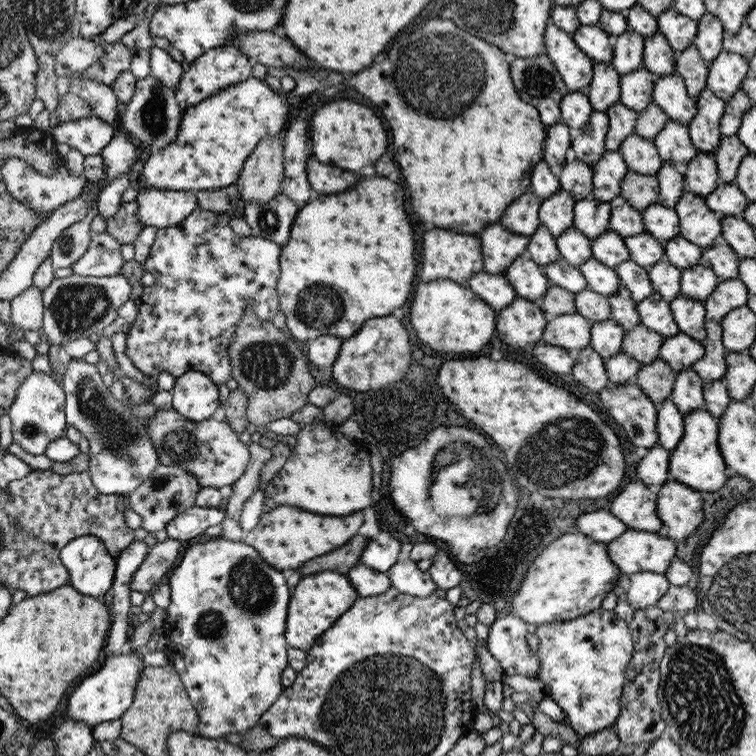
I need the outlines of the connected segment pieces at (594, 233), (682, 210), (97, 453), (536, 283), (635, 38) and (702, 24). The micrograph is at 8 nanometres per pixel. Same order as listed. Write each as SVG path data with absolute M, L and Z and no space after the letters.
M593 198L575 202L572 209L572 226L583 236L593 240L609 232L610 204Z
M684 191L675 204L679 235L702 249L711 248L721 234L720 218L707 209L704 199Z
M71 358L65 365L60 387L64 392L63 412L66 425L74 426L80 432L80 436L84 436L88 441L87 472L93 486L97 492L104 495L127 495L137 488L159 464L153 444L145 432L144 420L131 416L131 410L112 397L109 388L101 382L101 376L94 364Z
M526 255L517 256L509 264L503 276L511 287L515 289L516 296L525 300L537 300L547 290L548 284L541 266L533 262Z
M626 29L612 38L610 64L620 74L635 72L642 66L643 37Z
M709 12L701 15L696 20L697 32L693 38L693 44L698 50L701 60L711 63L722 50L722 24Z

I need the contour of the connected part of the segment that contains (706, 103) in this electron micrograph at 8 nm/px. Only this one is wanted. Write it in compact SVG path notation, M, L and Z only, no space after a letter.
M705 88L694 98L696 112L686 127L693 147L699 152L715 153L722 140L719 118L724 114L724 100Z

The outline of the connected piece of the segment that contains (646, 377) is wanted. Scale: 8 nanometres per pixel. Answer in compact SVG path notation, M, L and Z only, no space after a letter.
M656 357L649 364L641 364L636 372L634 382L647 395L647 398L657 405L665 398L669 399L675 375L674 370L671 370L663 360Z

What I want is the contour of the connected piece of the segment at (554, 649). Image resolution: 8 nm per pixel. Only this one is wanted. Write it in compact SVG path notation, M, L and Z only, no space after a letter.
M595 608L577 619L541 624L535 630L540 658L536 678L548 685L549 697L561 709L575 741L613 725L619 714L625 668L633 649L626 624L613 610Z

